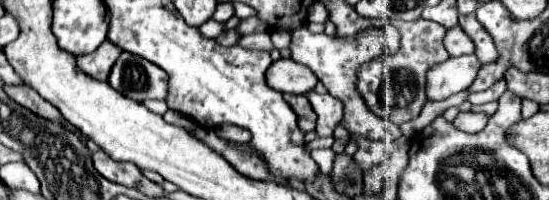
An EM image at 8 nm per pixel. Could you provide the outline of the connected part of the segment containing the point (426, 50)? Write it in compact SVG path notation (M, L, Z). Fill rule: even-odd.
M419 18L413 22L397 20L393 24L401 34L401 48L397 50L397 54L383 54L381 58L361 66L357 76L357 90L373 114L379 114L381 118L391 120L393 124L399 126L419 116L423 104L427 102L425 74L431 66L445 62L449 54L443 46L443 38L447 30L437 22Z

